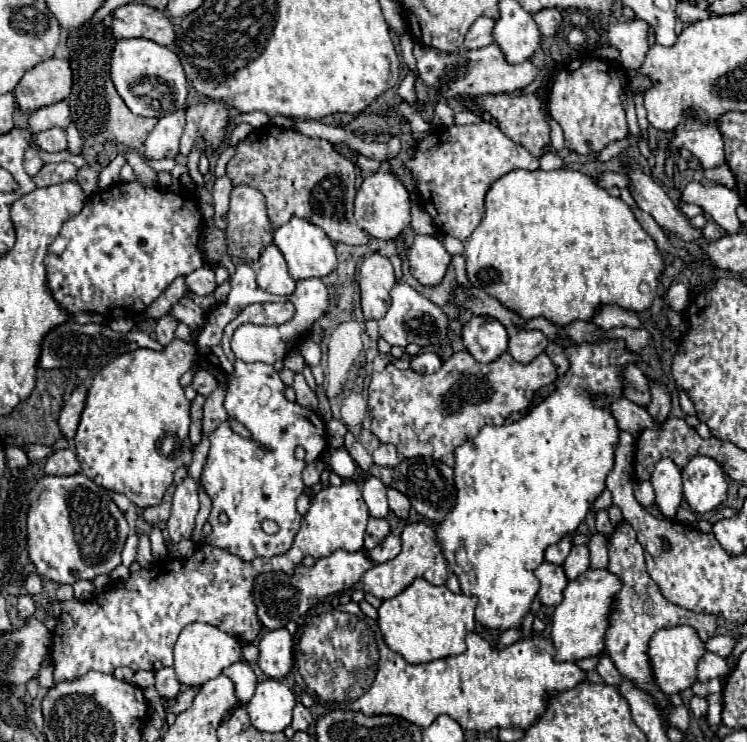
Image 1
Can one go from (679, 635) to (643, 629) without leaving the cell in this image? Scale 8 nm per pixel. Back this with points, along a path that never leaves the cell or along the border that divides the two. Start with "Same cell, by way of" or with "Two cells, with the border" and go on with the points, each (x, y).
Two cells, with the border (670, 697), (667, 697), (655, 683), (654, 671), (648, 656), (649, 643), (654, 632), (662, 628), (689, 624), (698, 631), (700, 638), (705, 643)

